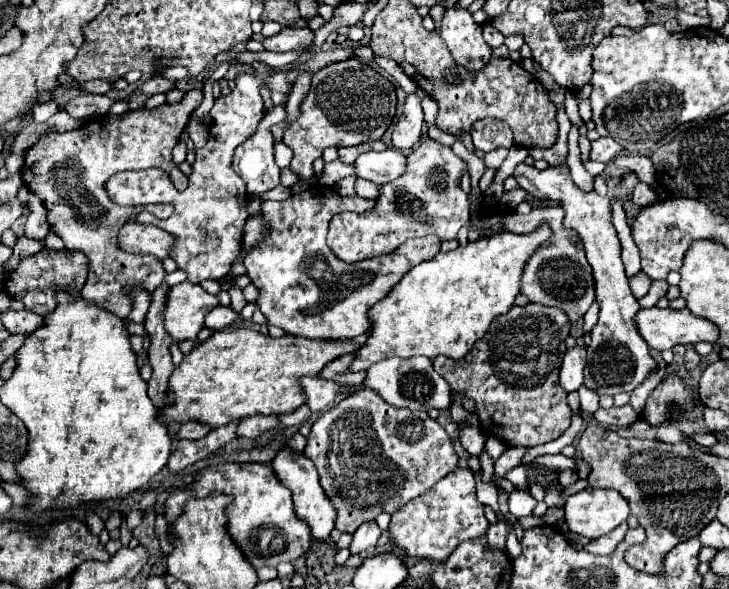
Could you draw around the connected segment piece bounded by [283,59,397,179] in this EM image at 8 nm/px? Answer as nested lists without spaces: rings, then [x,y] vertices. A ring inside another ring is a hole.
[[[345,59],[333,63],[333,67],[323,67],[313,75],[311,89],[299,107],[301,115],[295,117],[283,133],[283,143],[293,151],[291,169],[299,173],[301,179],[309,179],[313,177],[313,161],[319,159],[327,147],[351,147],[381,139],[395,117],[395,109],[397,95],[393,83],[373,67],[359,59]]]

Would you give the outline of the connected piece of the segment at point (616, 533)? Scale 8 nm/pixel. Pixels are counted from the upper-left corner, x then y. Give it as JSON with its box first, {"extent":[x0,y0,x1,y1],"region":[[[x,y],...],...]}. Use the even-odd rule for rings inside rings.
{"extent":[585,523,629,555],"region":[[[621,523],[621,527],[613,529],[609,535],[603,535],[601,539],[595,539],[595,541],[587,543],[587,545],[585,545],[585,551],[589,551],[589,553],[597,553],[597,555],[609,555],[609,553],[613,553],[615,547],[623,541],[627,529],[629,529],[627,523]]]}

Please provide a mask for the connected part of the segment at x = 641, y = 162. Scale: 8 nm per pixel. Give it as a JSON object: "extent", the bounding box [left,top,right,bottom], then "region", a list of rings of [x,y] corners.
{"extent":[615,155,657,185],"region":[[[627,155],[627,157],[617,157],[615,159],[615,165],[619,165],[621,169],[627,169],[627,171],[635,171],[639,175],[639,179],[647,185],[655,185],[657,179],[655,179],[655,167],[653,167],[653,161],[649,155]]]}

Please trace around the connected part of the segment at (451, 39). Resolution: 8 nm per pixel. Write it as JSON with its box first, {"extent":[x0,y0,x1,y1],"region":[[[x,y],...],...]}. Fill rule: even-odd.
{"extent":[441,5,491,71],"region":[[[457,5],[445,9],[441,21],[441,37],[453,59],[469,71],[479,71],[491,59],[491,47],[481,37],[481,25],[473,21],[467,9]]]}

